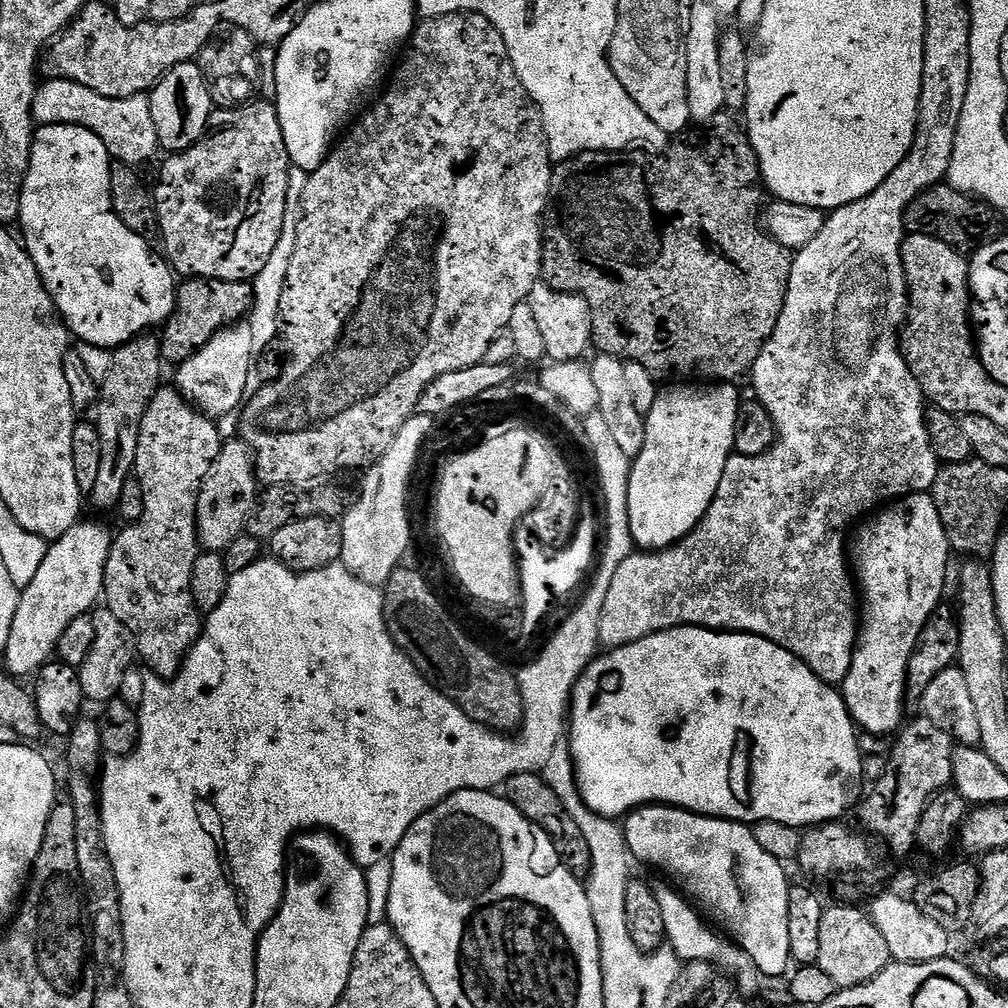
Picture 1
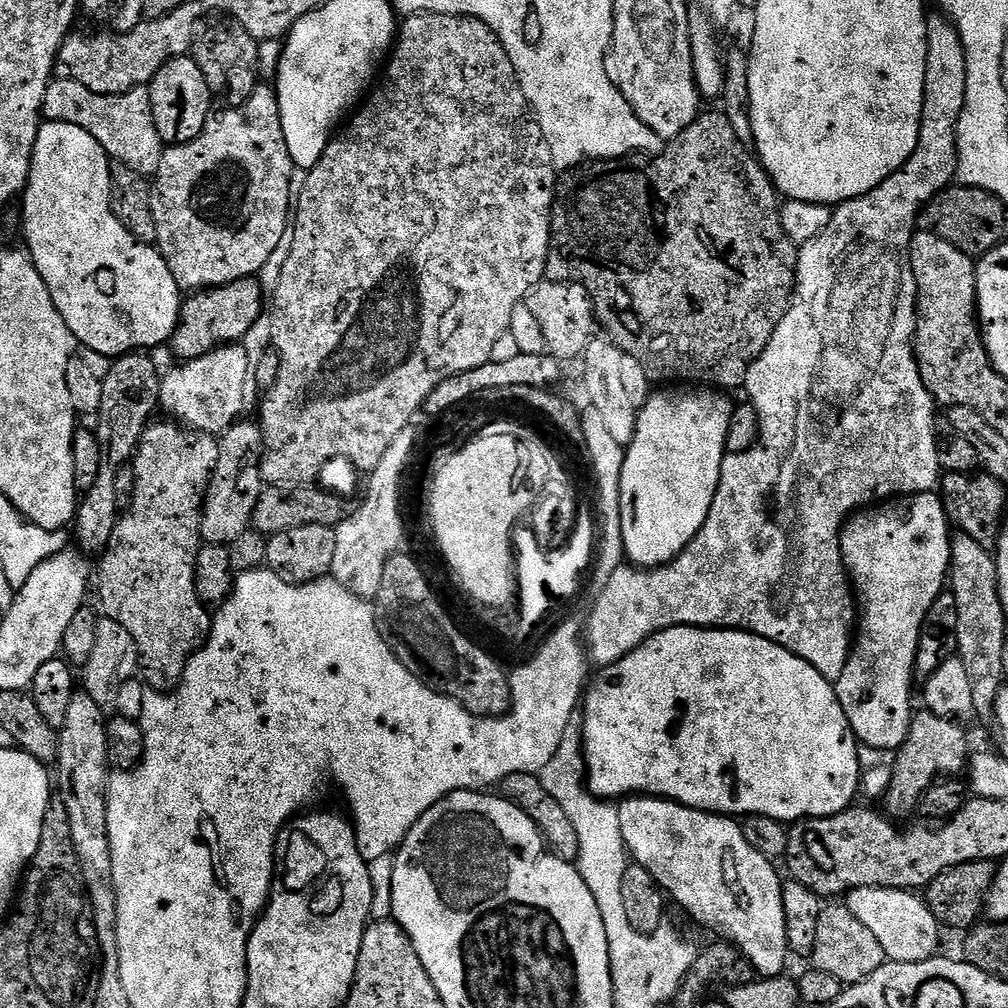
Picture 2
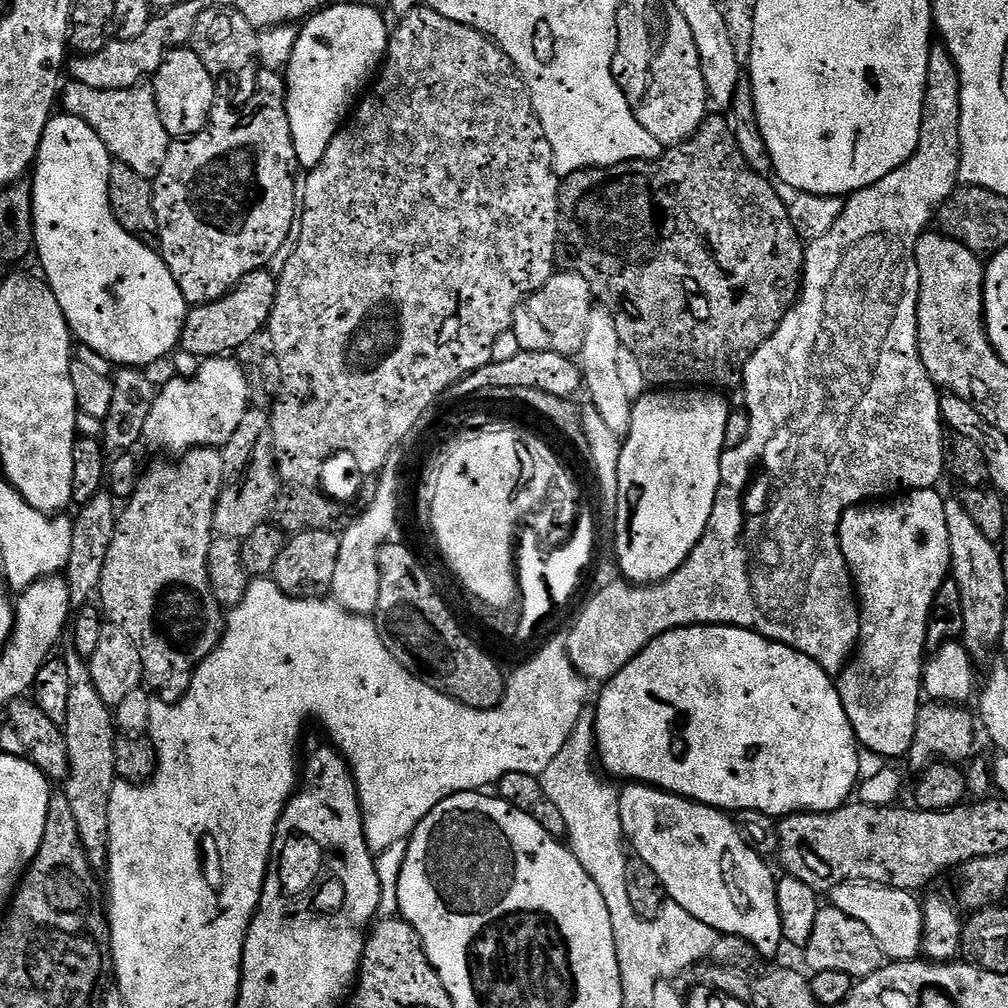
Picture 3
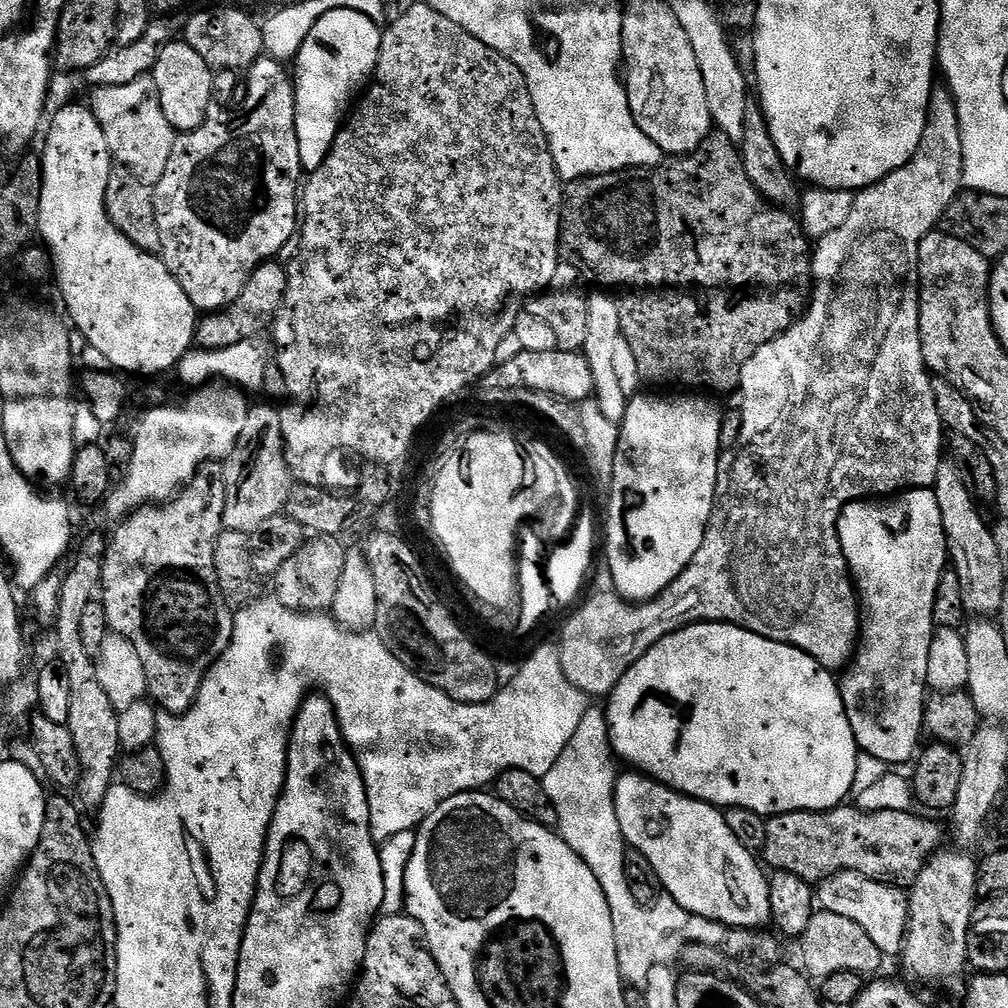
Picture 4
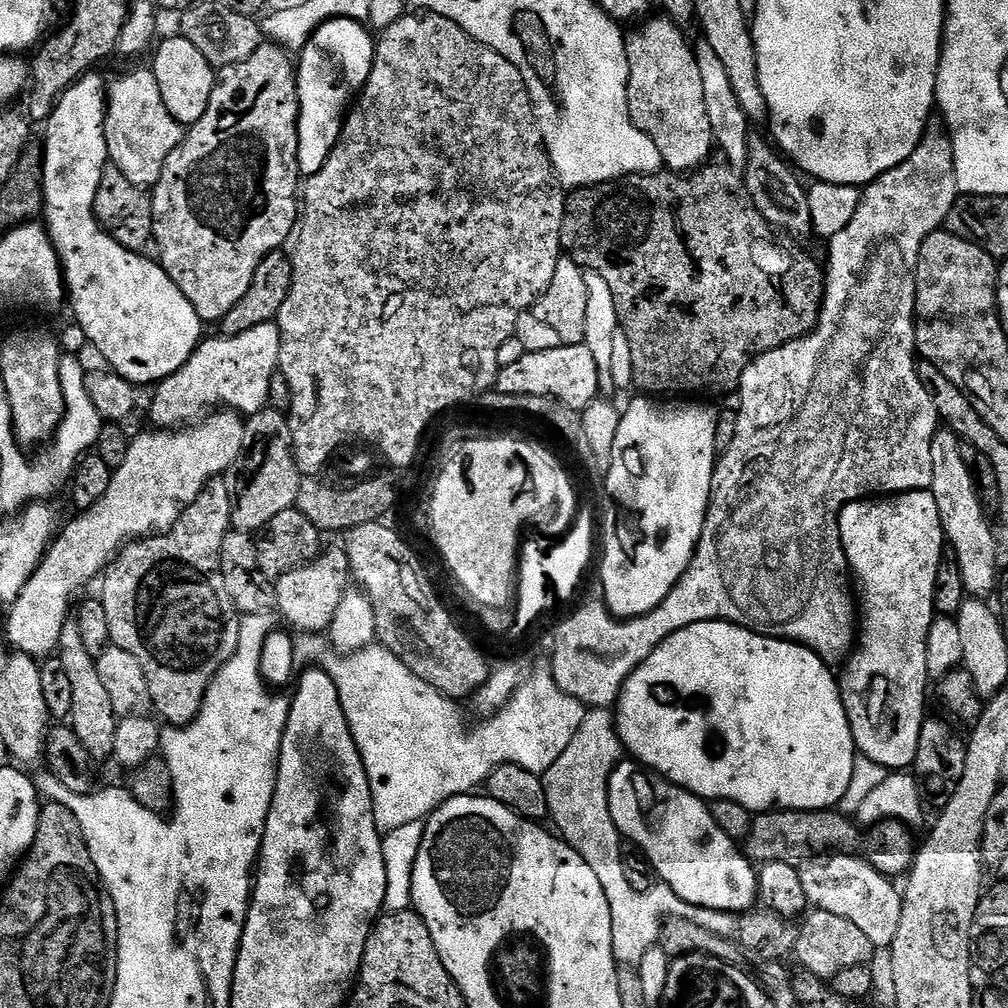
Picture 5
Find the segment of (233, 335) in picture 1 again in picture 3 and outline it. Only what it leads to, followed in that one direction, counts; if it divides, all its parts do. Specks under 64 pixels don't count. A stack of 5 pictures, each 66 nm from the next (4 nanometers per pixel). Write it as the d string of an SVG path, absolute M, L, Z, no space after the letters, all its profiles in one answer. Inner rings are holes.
M217 358L205 360L192 376L176 376L165 388L161 387L156 394L150 418L146 418L146 430L143 443L153 444L156 448L165 448L168 452L183 454L191 448L219 448L234 438L234 430L242 426L250 407L248 401L248 376L236 358Z

